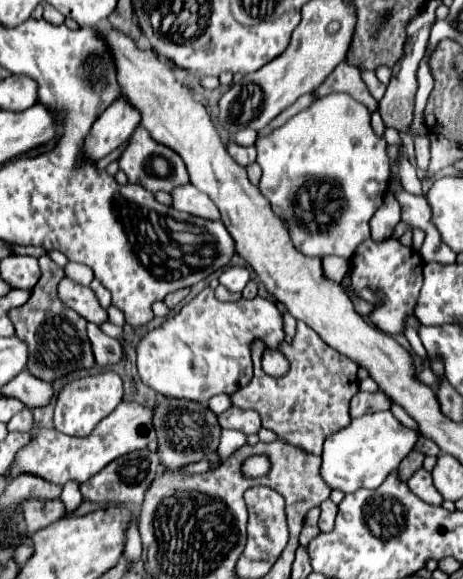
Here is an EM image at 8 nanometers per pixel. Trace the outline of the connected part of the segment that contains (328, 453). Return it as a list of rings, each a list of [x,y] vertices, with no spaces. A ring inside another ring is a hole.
[[[390,411],[352,419],[348,427],[326,439],[322,453],[322,477],[332,489],[340,489],[344,493],[352,493],[362,487],[376,489],[392,471],[398,469],[400,461],[414,449],[418,439],[420,433],[404,427]]]

